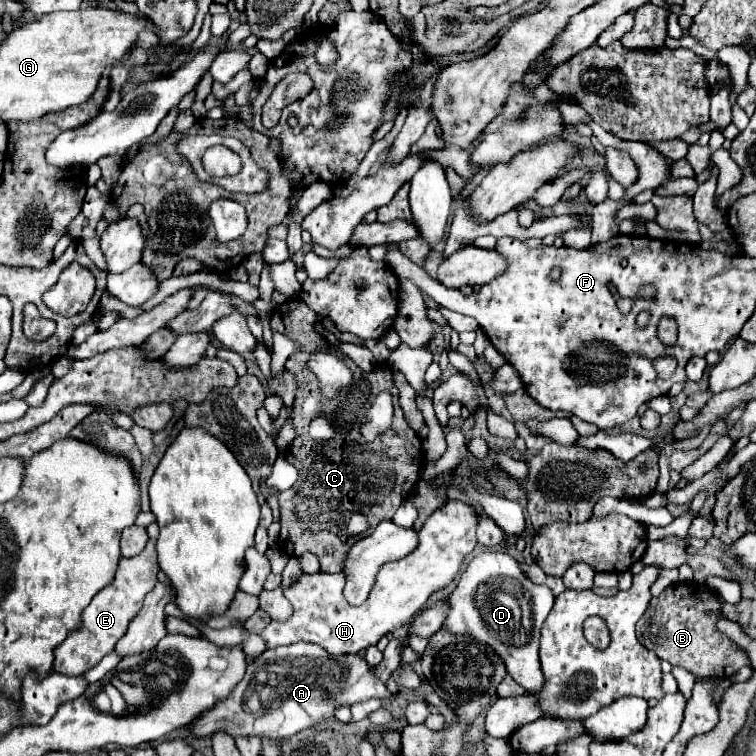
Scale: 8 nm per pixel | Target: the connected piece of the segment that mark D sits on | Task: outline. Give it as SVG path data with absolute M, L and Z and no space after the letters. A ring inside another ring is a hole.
M485 551L473 557L457 587L447 595L447 607L449 613L443 629L453 635L471 635L479 643L489 645L503 659L507 673L529 693L543 687L539 639L541 627L553 607L553 593L547 585L533 583L513 555Z

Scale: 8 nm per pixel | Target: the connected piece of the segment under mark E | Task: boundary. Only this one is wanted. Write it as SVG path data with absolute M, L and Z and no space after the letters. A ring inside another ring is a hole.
M149 539L141 555L119 561L115 579L93 597L93 601L81 615L79 629L71 631L65 643L55 647L53 669L65 675L83 675L85 671L95 667L105 655L109 655L115 649L115 643L125 635L129 619L133 619L133 615L141 609L145 595L155 587L157 573L159 565L157 565L156 540Z

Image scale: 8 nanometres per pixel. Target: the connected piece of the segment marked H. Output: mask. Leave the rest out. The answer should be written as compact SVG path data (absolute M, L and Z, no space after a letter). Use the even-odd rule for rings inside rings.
M447 501L425 521L423 529L417 533L417 547L407 557L387 563L381 569L369 599L359 607L353 607L345 601L345 577L341 573L319 571L313 575L303 575L283 593L295 609L293 617L289 621L271 621L271 625L267 625L267 629L261 633L261 637L267 641L267 649L309 641L323 645L333 657L337 657L343 653L359 653L369 645L377 645L383 635L407 625L415 615L419 615L431 593L447 587L453 581L463 559L477 545L479 521L481 517L475 507L463 501Z

